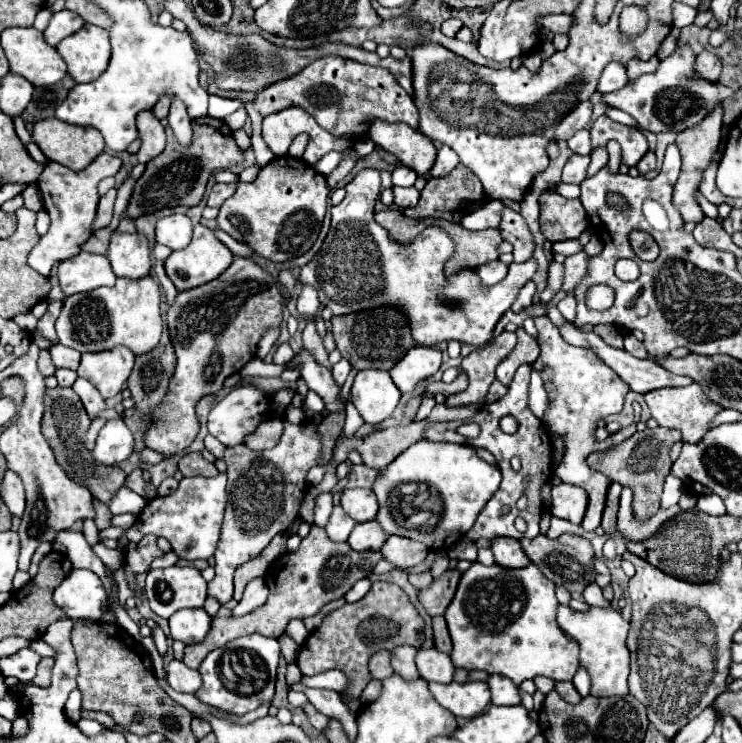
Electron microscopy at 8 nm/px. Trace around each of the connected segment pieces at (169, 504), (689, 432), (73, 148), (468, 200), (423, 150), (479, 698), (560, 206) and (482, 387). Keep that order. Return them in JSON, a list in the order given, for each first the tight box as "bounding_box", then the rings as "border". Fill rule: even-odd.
[{"bounding_box":[99,473,227,559],"border":[[[219,473],[213,479],[205,477],[183,477],[177,491],[167,495],[167,497],[155,497],[147,507],[141,511],[137,521],[127,527],[107,527],[99,533],[99,537],[109,537],[109,539],[119,539],[121,535],[127,537],[129,541],[139,541],[143,535],[153,533],[155,537],[165,537],[169,539],[173,551],[181,559],[209,559],[213,557],[219,535],[221,535],[221,523],[223,523],[223,513],[227,505],[225,497],[225,483],[227,477]]]},{"bounding_box":[645,383,723,443],"border":[[[691,383],[689,387],[681,387],[681,389],[655,389],[645,393],[645,403],[649,405],[651,417],[655,417],[655,421],[659,423],[659,427],[667,427],[667,429],[677,429],[681,431],[681,441],[683,443],[699,443],[701,437],[709,431],[713,419],[723,411],[721,405],[713,403],[705,393],[703,387],[699,383]]]},{"bounding_box":[31,117,105,171],"border":[[[55,117],[37,121],[31,135],[47,159],[75,171],[85,169],[105,149],[99,129],[69,125]]]},{"bounding_box":[403,163,487,223],"border":[[[459,163],[457,169],[453,169],[449,175],[443,177],[429,177],[425,189],[421,191],[421,199],[415,207],[403,209],[407,217],[421,219],[421,217],[441,217],[453,223],[461,223],[461,219],[473,211],[473,207],[481,207],[487,201],[487,195],[479,183],[479,179]]]},{"bounding_box":[367,119,437,177],"border":[[[375,119],[367,135],[387,153],[395,155],[401,165],[413,169],[419,177],[427,177],[435,163],[437,149],[433,147],[431,139],[411,129],[407,123],[389,123]]]},{"bounding_box":[429,681,491,719],"border":[[[469,681],[469,683],[429,683],[429,691],[437,699],[439,705],[449,709],[455,717],[473,719],[485,711],[491,703],[491,693],[487,683],[483,681]]]},{"bounding_box":[539,191,589,241],"border":[[[545,191],[539,197],[541,233],[551,241],[577,239],[589,225],[587,213],[579,199],[565,199],[557,191]]]},{"bounding_box":[445,331,517,407],"border":[[[503,331],[499,337],[495,337],[489,345],[477,347],[467,357],[463,357],[461,369],[469,375],[469,387],[461,393],[447,395],[445,405],[447,407],[461,407],[461,405],[473,405],[483,403],[489,385],[495,379],[497,365],[513,351],[517,343],[515,333]]]}]

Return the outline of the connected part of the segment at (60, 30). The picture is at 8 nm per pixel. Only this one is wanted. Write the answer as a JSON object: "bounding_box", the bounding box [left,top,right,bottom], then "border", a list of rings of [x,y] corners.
{"bounding_box":[43,9,85,47],"border":[[[63,9],[63,11],[53,15],[53,19],[51,19],[51,23],[49,23],[49,27],[45,29],[43,35],[45,35],[45,41],[55,47],[61,39],[77,33],[83,25],[85,25],[85,21],[79,15]]]}

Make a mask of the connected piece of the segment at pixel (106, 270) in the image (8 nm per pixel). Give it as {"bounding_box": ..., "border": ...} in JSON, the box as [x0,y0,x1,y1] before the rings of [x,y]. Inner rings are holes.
{"bounding_box":[59,253,115,295],"border":[[[79,253],[59,263],[59,285],[65,295],[87,293],[97,287],[113,287],[115,273],[105,255]]]}

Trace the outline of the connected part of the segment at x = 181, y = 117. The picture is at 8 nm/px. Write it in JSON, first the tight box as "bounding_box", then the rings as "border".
{"bounding_box":[167,99,191,145],"border":[[[179,99],[171,101],[167,119],[169,119],[169,127],[173,129],[179,143],[185,143],[185,145],[191,143],[191,119],[187,115],[187,107],[183,101],[179,101]]]}

